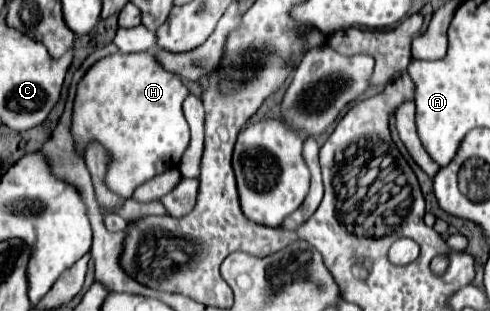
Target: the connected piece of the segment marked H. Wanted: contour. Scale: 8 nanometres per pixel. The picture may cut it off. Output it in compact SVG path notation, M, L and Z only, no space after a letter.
M117 52L117 54L105 56L105 58L101 58L99 62L95 62L95 64L87 70L87 74L79 80L79 84L77 84L77 94L75 94L73 114L71 114L71 136L73 136L73 140L75 140L75 148L77 148L79 152L83 152L91 142L101 144L101 146L111 154L109 172L107 172L107 178L105 178L109 190L111 190L111 192L117 192L117 194L123 196L123 198L131 198L133 190L135 190L139 184L147 182L147 180L153 178L155 174L161 174L161 172L165 172L165 170L169 170L169 168L175 168L177 162L179 162L179 158L181 158L181 154L183 154L183 150L187 148L187 142L189 142L189 126L187 126L187 120L185 120L185 116L183 116L183 110L181 110L181 104L183 104L183 100L185 100L187 96L189 96L189 90L185 88L185 84L181 82L181 78L175 76L173 72L165 70L165 68L161 66L161 62L155 58L153 52L137 52L137 54L121 54L121 52Z

